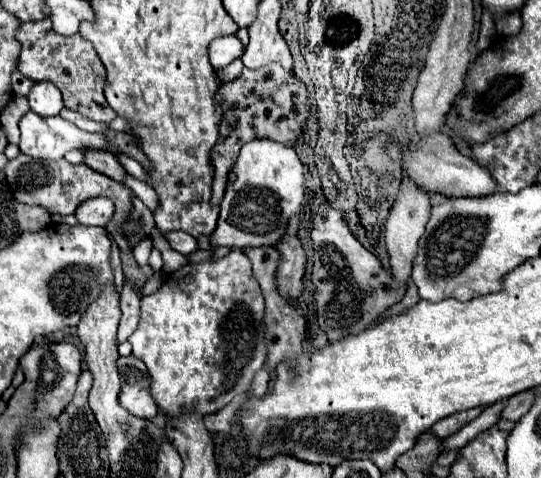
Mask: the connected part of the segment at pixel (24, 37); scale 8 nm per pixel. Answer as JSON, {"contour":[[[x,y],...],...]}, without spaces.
{"contour":[[[50,18],[20,24],[20,28],[16,30],[16,40],[22,46],[18,70],[34,82],[48,80],[48,82],[56,84],[64,96],[66,108],[80,112],[86,118],[96,120],[96,122],[112,122],[118,114],[106,102],[106,96],[104,96],[106,68],[100,62],[94,46],[90,42],[84,42],[84,38],[80,38],[80,34],[60,36],[54,30],[50,30],[48,26],[50,26]]]}

